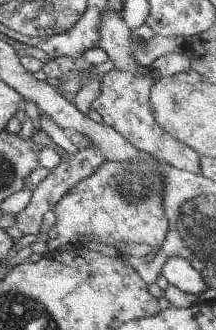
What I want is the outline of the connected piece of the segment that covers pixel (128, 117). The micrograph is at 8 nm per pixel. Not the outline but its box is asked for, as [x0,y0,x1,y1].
[90,68,200,174]

